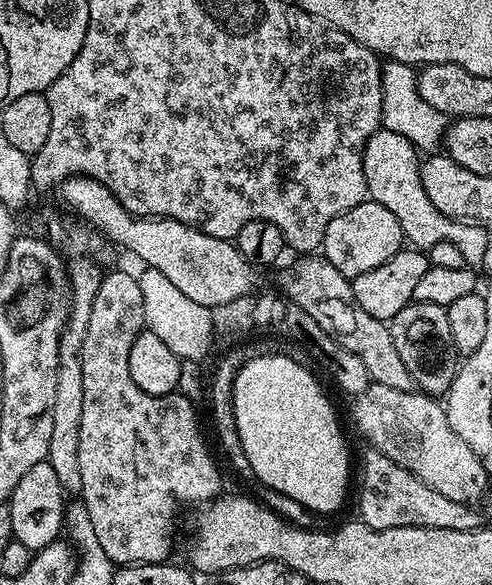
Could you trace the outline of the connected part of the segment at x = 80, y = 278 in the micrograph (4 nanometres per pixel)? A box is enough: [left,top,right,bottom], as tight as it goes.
[48,263,104,494]

